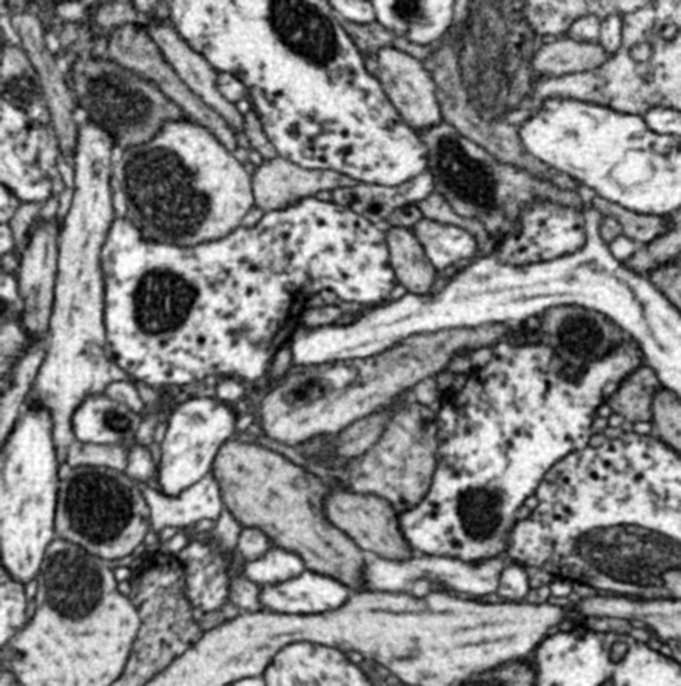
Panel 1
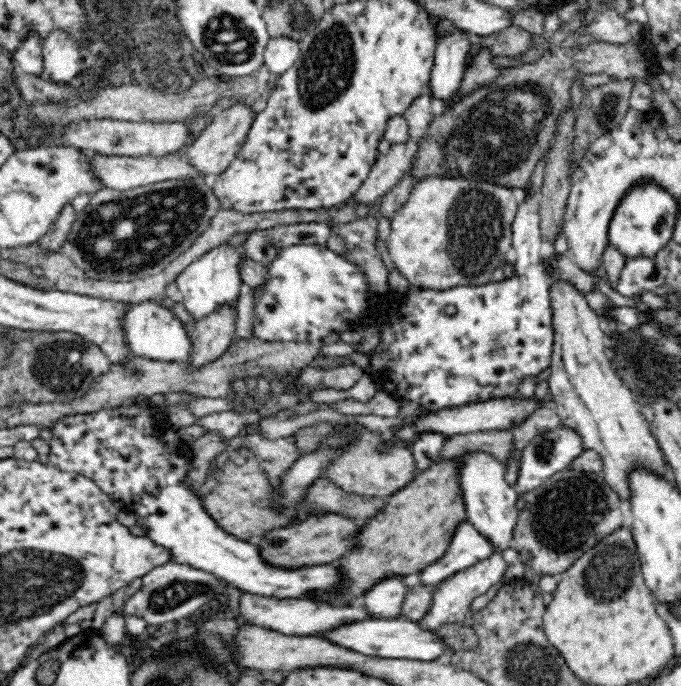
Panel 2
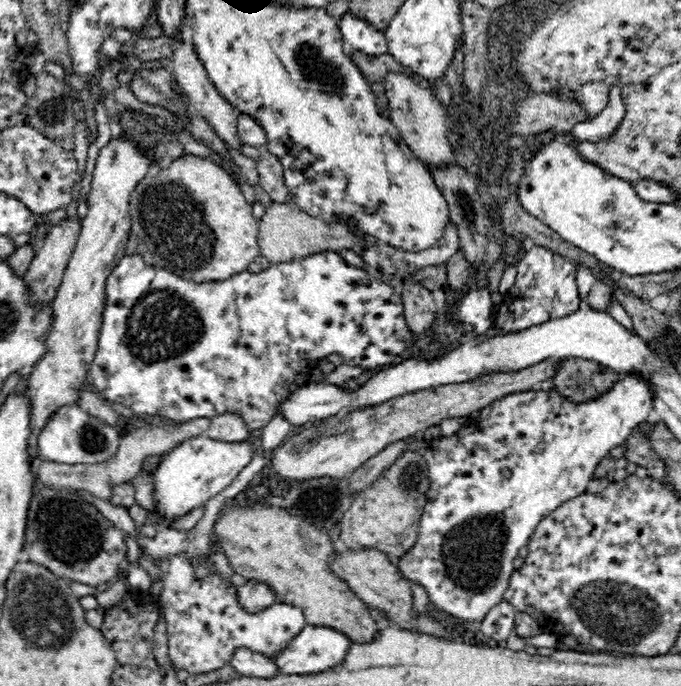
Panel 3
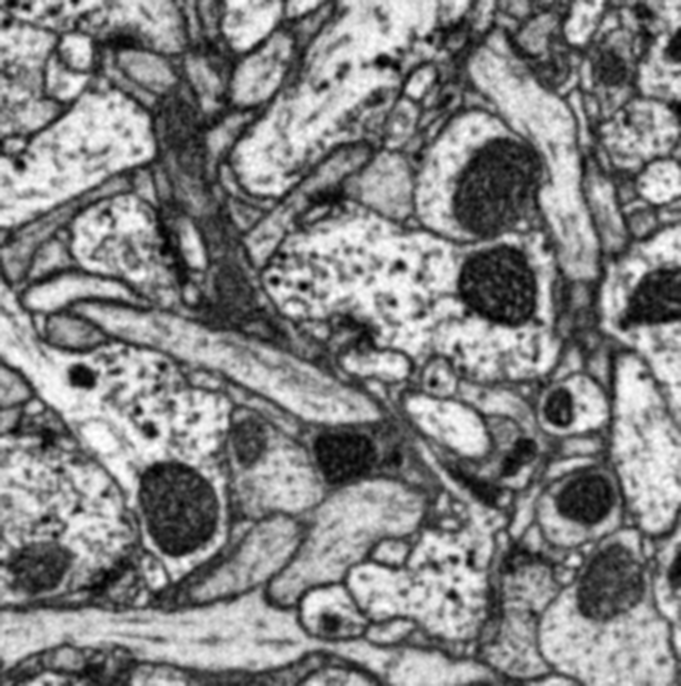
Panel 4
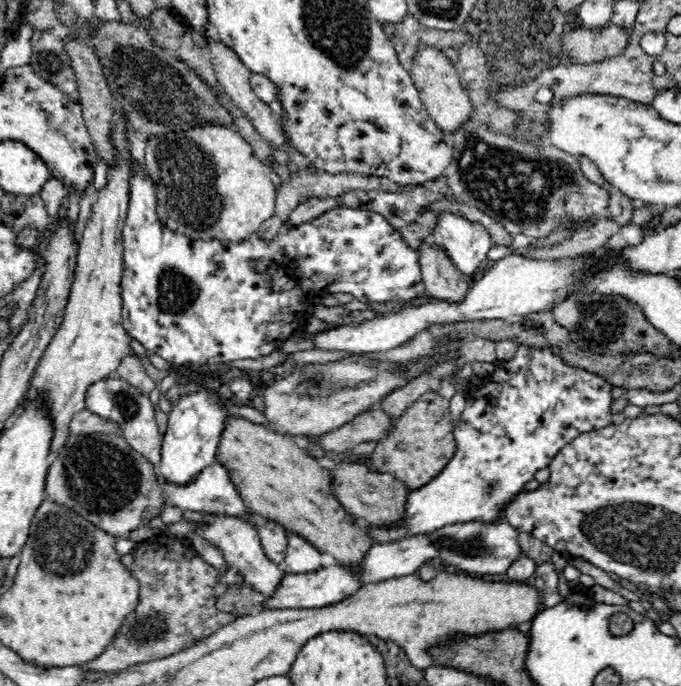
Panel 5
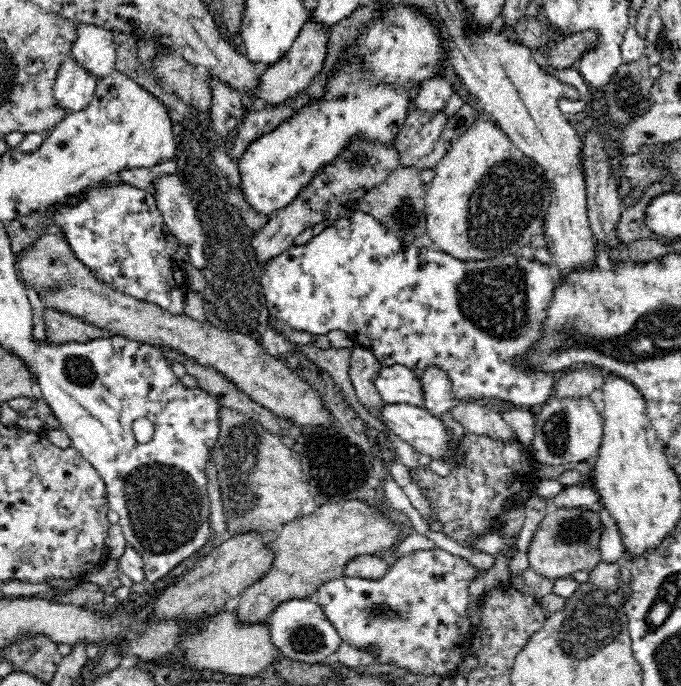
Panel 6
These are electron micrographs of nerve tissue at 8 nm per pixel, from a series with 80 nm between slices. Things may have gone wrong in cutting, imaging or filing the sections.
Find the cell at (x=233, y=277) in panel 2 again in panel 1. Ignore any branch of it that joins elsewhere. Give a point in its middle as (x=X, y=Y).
(x=442, y=243)

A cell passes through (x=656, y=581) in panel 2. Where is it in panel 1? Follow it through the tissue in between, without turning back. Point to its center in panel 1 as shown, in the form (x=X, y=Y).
(x=19, y=504)

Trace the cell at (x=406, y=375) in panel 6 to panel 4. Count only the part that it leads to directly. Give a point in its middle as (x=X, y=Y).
(x=389, y=366)

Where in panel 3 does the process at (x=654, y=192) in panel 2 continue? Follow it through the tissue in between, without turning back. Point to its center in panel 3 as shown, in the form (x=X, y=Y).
(x=5, y=215)

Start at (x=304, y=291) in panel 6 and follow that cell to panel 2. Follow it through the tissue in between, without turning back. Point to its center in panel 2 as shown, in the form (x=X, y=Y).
(x=473, y=344)

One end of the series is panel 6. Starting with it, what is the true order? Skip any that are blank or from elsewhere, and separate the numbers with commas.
6, 4, 3, 1, 5, 2

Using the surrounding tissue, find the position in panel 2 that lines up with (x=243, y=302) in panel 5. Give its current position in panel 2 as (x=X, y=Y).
(x=424, y=347)

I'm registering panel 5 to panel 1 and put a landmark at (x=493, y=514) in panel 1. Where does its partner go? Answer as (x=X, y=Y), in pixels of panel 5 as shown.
(x=508, y=492)

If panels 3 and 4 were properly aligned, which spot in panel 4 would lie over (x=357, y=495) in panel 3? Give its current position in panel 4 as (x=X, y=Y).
(x=305, y=453)

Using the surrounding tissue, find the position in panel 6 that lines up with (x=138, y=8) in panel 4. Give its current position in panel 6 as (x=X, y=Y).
(x=162, y=7)

